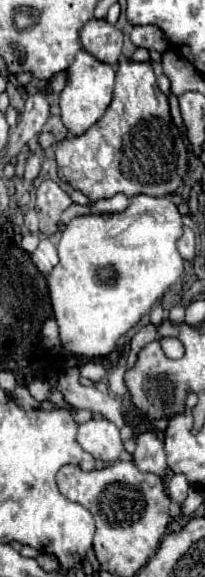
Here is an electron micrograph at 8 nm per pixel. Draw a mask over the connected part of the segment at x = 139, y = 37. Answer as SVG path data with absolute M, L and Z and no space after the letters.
M143 25L143 27L133 27L131 31L131 41L135 47L145 47L145 49L155 49L159 53L165 53L171 43L167 41L165 33L157 29L155 25Z

